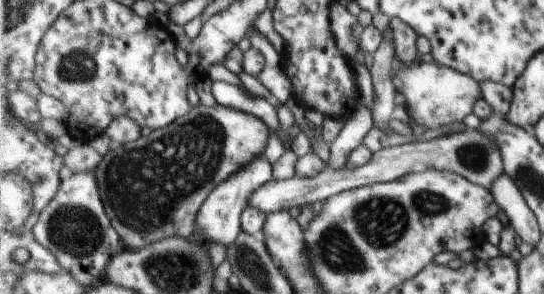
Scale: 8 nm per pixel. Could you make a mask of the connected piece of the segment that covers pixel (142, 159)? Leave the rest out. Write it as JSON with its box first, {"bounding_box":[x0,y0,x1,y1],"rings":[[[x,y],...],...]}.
{"bounding_box":[95,103,270,250],"rings":[[[200,103],[170,126],[153,130],[135,142],[113,147],[99,163],[95,174],[112,225],[119,231],[125,247],[141,250],[152,243],[164,241],[166,237],[192,237],[196,234],[198,215],[204,202],[232,174],[263,155],[270,139],[268,129],[262,118],[248,112],[222,104],[211,108]]]}

